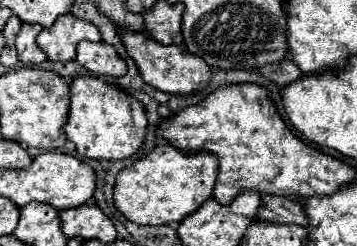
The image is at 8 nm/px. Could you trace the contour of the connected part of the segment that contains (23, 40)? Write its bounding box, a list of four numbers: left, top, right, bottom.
[17,23,47,67]

